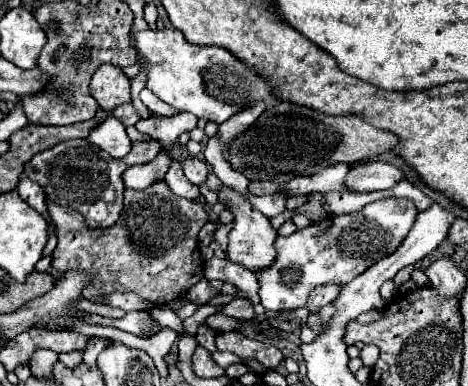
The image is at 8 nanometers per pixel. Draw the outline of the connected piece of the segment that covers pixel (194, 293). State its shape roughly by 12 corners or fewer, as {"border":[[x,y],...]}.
{"border":[[201,279],[187,291],[191,303],[198,306],[217,297],[221,291],[213,289],[207,279]]}

